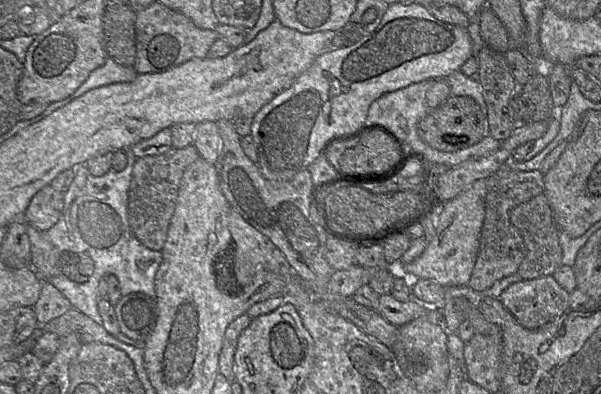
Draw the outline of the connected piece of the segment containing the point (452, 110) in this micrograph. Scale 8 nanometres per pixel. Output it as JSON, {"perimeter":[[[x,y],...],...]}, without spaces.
{"perimeter":[[[450,96],[440,107],[430,110],[417,126],[419,138],[433,149],[455,152],[481,141],[487,135],[486,115],[470,97]]]}

